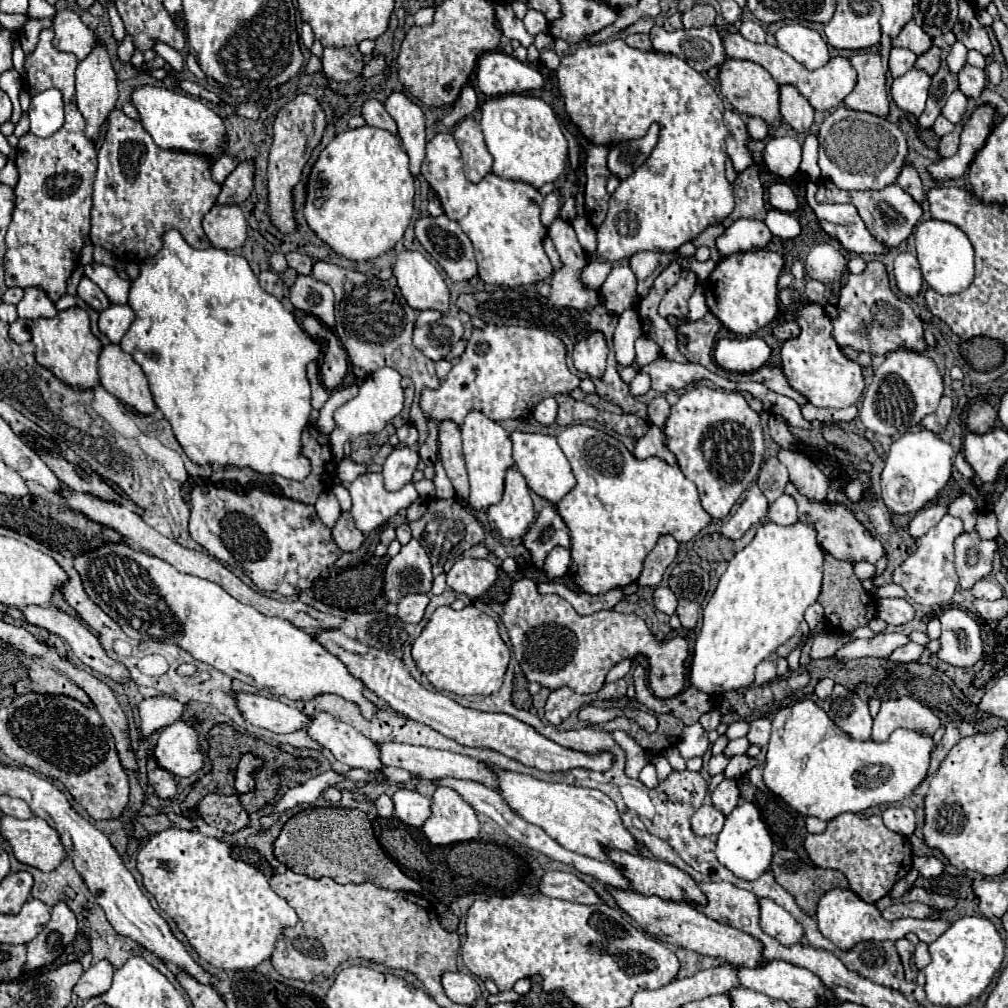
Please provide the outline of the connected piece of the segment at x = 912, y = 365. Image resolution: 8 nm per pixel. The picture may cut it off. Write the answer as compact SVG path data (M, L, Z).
M897 349L885 355L885 361L875 369L871 385L865 389L861 405L863 425L877 435L903 435L917 427L921 419L933 413L943 395L943 377L933 359L919 351Z

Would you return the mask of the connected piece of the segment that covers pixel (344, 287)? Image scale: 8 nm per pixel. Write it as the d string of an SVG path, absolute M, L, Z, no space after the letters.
M317 261L313 265L313 277L317 281L323 281L331 285L335 293L335 331L341 339L349 361L353 365L353 373L359 379L367 379L373 371L379 371L381 367L393 367L403 377L411 377L415 383L415 399L413 399L413 413L411 423L419 431L419 443L427 439L427 419L421 411L421 391L423 389L437 389L439 379L435 375L435 363L427 359L417 347L413 353L413 329L419 311L409 307L403 297L397 293L395 301L395 285L391 281L381 281L377 277L367 277L363 273L343 269L339 265L331 265L325 261Z

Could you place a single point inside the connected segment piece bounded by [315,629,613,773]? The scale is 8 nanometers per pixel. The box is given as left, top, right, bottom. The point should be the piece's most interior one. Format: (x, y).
(384, 674)

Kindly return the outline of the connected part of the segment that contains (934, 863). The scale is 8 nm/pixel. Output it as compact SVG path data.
M915 857L913 865L923 877L937 877L943 873L943 861L939 857Z

